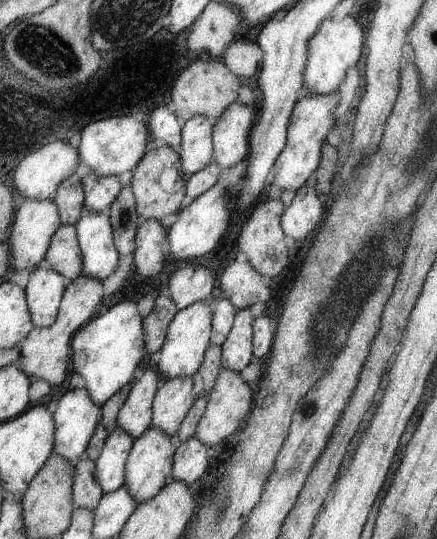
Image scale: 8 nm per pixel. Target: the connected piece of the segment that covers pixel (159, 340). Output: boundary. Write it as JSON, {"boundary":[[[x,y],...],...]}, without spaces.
{"boundary":[[[162,295],[157,297],[153,310],[143,319],[146,353],[154,354],[163,346],[168,326],[178,310],[172,298]]]}

